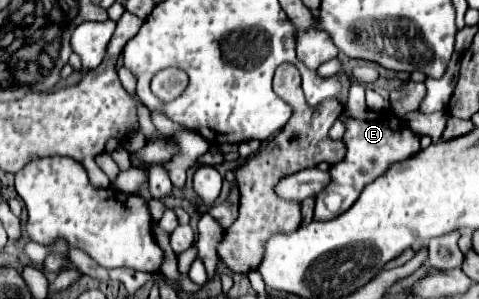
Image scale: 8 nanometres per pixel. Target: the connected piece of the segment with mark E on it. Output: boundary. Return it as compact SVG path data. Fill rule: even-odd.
M352 83L350 91L348 91L348 99L344 103L344 109L346 111L340 115L340 121L346 127L346 133L342 137L342 141L346 145L346 155L344 155L342 161L330 165L330 169L328 169L332 181L328 183L328 187L324 187L320 191L320 195L316 195L314 221L328 221L328 219L338 217L346 209L350 209L356 203L356 199L360 197L362 189L368 183L372 183L376 177L386 173L392 163L404 161L404 159L408 159L408 157L412 157L414 153L420 151L420 135L414 133L404 119L400 119L392 113L373 111L367 108L365 104L365 86L363 84ZM328 193L338 193L342 197L342 207L340 207L338 213L330 213L324 207L324 197Z

